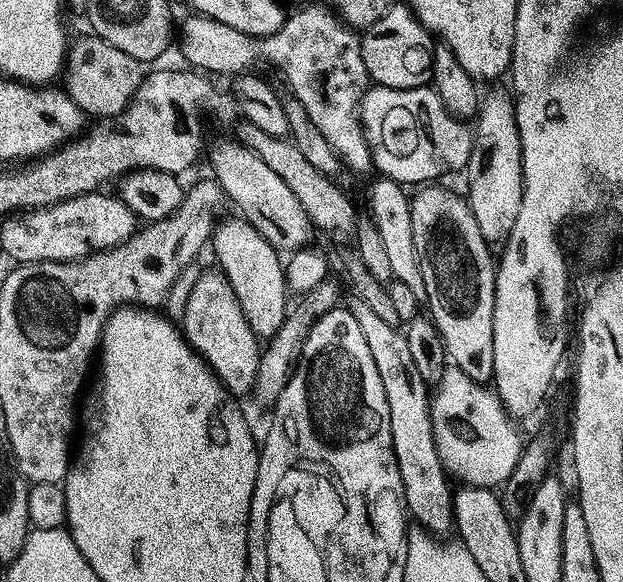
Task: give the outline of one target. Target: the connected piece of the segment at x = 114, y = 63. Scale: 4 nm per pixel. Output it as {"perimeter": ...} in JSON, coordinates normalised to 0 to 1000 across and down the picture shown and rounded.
{"perimeter":[[[141,64],[122,79],[119,74],[108,88],[104,153],[117,174],[133,187],[135,196],[165,196],[159,199],[177,206],[217,170],[220,151],[233,132],[233,120],[213,96],[202,95],[191,82],[173,79],[172,72],[159,64]]]}

